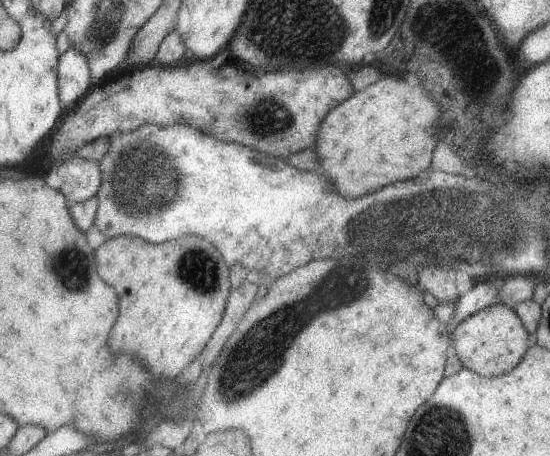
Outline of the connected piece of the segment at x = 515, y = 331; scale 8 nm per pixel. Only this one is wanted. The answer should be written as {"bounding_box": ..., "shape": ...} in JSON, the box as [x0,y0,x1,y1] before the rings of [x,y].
{"bounding_box":[451,303,532,378],"shape":[[[502,303],[491,305],[463,319],[451,333],[452,351],[460,358],[463,367],[489,378],[512,371],[532,342],[532,335],[512,306]]]}

